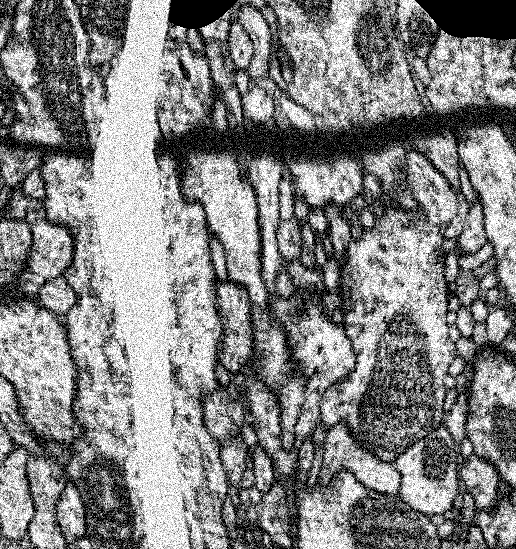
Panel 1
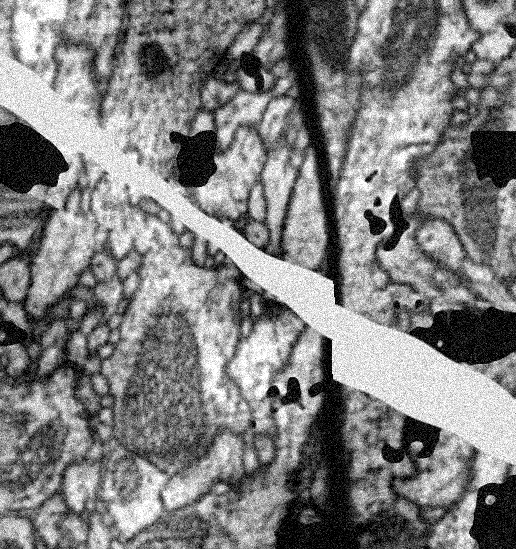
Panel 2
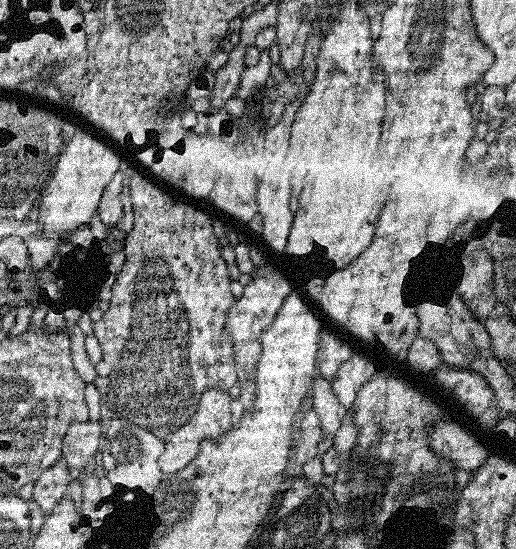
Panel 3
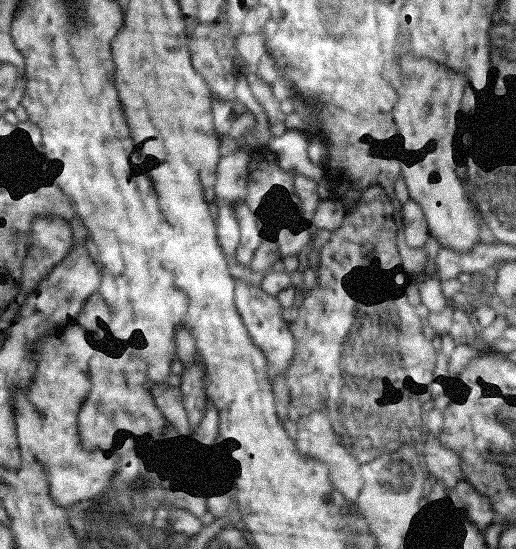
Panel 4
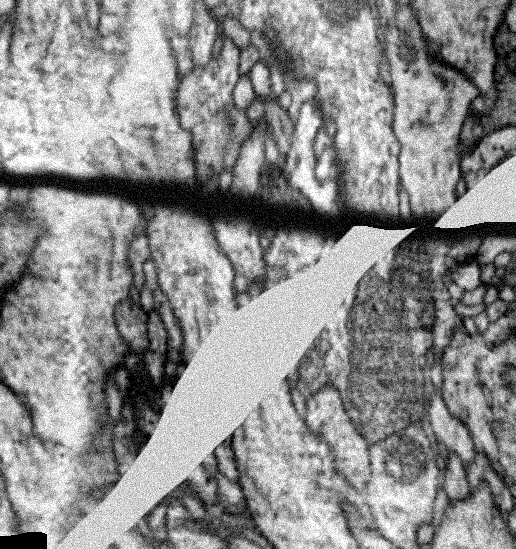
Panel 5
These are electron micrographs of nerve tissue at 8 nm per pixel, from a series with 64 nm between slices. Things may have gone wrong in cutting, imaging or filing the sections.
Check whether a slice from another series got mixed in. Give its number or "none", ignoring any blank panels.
none

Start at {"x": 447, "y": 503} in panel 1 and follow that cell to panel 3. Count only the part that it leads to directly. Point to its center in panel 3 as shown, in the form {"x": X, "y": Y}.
{"x": 130, "y": 458}

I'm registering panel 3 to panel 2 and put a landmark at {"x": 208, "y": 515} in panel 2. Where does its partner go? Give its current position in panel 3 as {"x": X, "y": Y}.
{"x": 198, "y": 478}

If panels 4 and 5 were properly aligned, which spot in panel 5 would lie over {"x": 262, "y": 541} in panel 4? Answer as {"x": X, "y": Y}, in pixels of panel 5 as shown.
{"x": 270, "y": 531}

